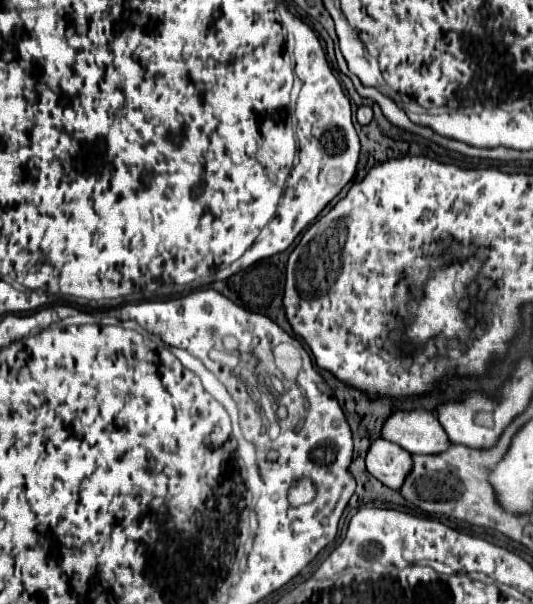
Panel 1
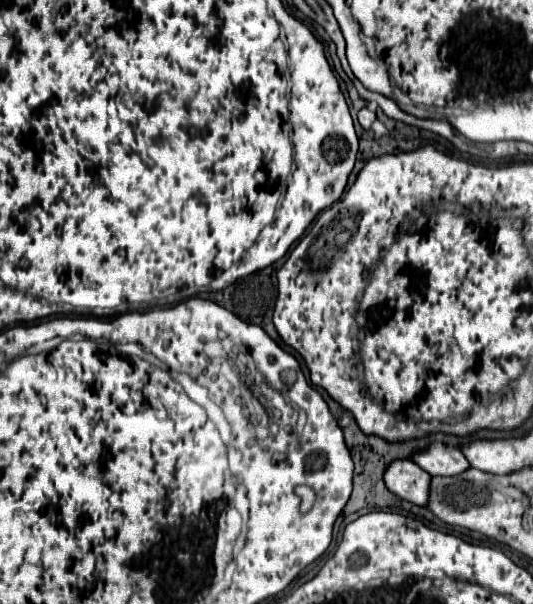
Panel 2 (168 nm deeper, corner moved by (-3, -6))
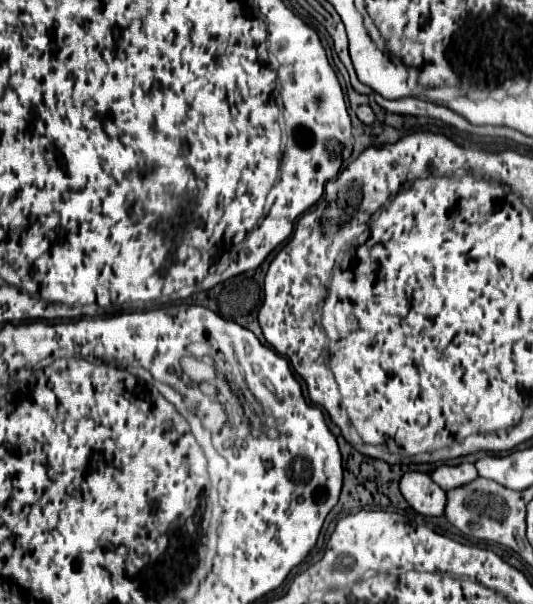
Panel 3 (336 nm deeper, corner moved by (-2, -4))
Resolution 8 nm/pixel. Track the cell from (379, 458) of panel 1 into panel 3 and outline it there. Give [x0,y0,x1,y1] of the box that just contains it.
[400,473,446,517]

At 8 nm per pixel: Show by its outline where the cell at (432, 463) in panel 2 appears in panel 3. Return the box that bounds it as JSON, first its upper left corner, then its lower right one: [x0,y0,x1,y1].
[430,463,478,489]

